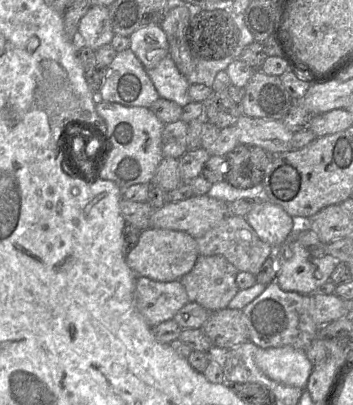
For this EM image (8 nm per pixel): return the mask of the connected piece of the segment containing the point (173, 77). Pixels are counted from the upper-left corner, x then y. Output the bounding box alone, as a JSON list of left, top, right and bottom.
[146,55,191,107]

